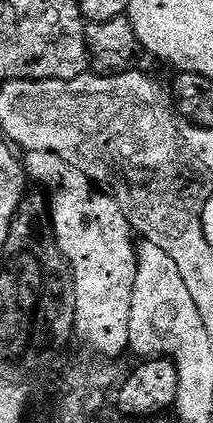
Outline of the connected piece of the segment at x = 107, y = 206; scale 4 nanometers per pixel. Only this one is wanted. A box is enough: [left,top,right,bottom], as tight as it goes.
[23,152,137,360]

